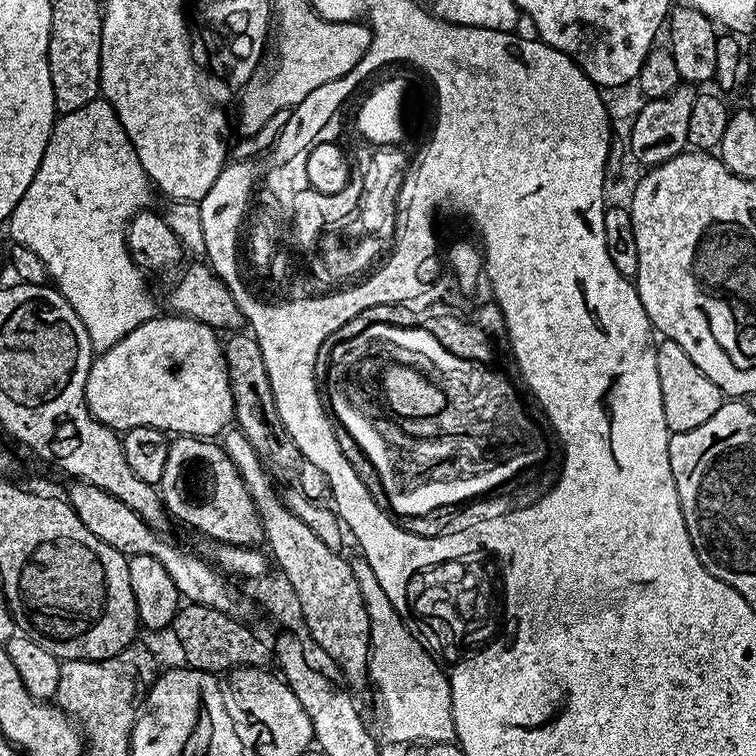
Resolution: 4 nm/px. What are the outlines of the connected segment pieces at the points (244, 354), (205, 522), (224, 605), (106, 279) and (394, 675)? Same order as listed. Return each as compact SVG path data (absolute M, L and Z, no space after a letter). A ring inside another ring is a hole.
M232 334L227 339L223 341L224 361L228 367L234 398L235 427L248 439L250 446L254 446L261 463L270 469L271 475L277 481L292 480L300 472L302 457L298 446L294 446L294 438L290 438L286 426L282 426L270 378L266 374L266 362L262 358L262 350L255 336L251 334Z
M196 436L175 437L168 445L158 491L165 511L174 520L198 530L207 539L244 547L255 547L264 540L264 528L253 499L233 460L217 441Z
M76 480L69 484L72 485L68 488L66 499L78 514L80 521L86 526L86 530L94 534L94 538L102 538L106 546L114 546L114 550L118 550L127 557L146 554L158 558L158 562L166 566L166 574L174 578L174 586L178 586L181 597L187 603L213 607L214 610L229 614L236 612L235 608L240 604L239 594L227 584L229 581L208 564L201 555L195 554L194 556L190 552L180 553L174 545L167 544L160 537L161 533L157 529L147 524L134 510L130 510L126 502L106 494L106 490L87 484L85 480Z
M97 98L89 102L88 105L82 106L81 109L61 115L52 125L50 142L46 146L46 154L42 154L38 174L34 174L34 182L30 182L30 186L26 186L26 194L22 194L22 202L18 202L18 206L14 206L12 215L6 221L8 232L13 236L11 239L17 244L34 250L34 254L38 254L38 258L42 258L48 271L49 281L57 292L64 295L66 302L70 302L70 306L74 306L74 314L78 314L78 318L82 318L82 326L86 326L86 334L90 334L93 353L99 354L110 350L110 346L114 346L114 342L126 338L126 334L130 334L130 330L138 330L138 326L142 326L142 322L157 315L156 300L152 297L147 282L144 281L145 273L133 262L132 256L128 253L128 224L136 217L137 212L143 212L151 205L148 203L152 200L152 192L154 193L154 185L148 179L146 170L142 170L142 162L138 162L138 150L134 150L134 142L130 142L118 114L108 105L107 100Z
M361 563L359 567L355 569L356 581L364 595L372 639L372 650L368 658L368 675L371 683L373 685L376 683L376 688L380 691L380 712L384 715L380 724L384 727L385 738L393 740L396 744L416 744L420 739L433 744L447 744L455 741L456 727L452 713L452 691L448 685L449 677L442 671L435 655L423 648L410 634L400 612L391 605L390 598L386 598L386 590L378 586L378 578L374 578L374 570L370 570L370 566L365 563Z

